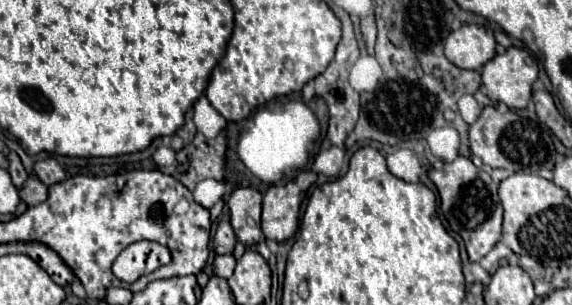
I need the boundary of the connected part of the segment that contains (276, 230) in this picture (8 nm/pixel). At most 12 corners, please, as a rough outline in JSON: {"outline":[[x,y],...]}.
{"outline":[[300,171],[262,199],[262,231],[278,243],[298,229],[300,203],[316,181]]}

